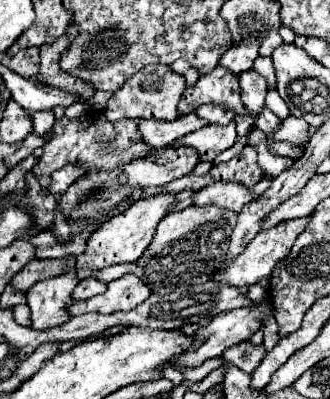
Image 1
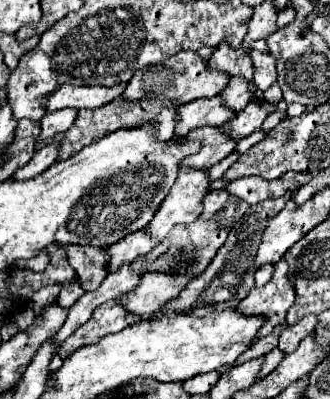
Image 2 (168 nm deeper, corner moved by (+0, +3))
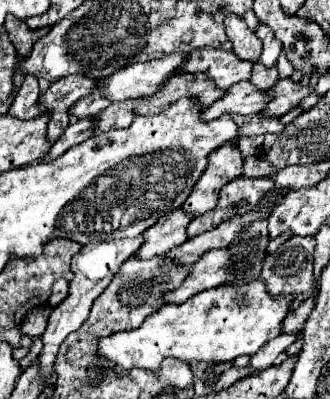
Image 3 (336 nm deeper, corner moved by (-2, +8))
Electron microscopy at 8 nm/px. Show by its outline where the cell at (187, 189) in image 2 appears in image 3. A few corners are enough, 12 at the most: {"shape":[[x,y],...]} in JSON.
{"shape":[[237,144],[209,156],[201,180],[179,210],[201,216],[215,208],[219,190],[241,174]]}

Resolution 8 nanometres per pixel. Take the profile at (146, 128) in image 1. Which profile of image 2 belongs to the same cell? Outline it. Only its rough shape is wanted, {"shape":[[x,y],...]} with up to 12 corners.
{"shape":[[219,95],[195,99],[179,109],[175,135],[203,125],[223,125],[237,111]]}

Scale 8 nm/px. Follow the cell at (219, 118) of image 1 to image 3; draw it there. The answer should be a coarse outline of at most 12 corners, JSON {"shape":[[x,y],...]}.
{"shape":[[255,62],[249,78],[255,88],[269,90],[277,82],[277,68]]}

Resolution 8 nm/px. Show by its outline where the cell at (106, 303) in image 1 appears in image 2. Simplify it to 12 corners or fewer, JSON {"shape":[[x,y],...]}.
{"shape":[[147,273],[119,297],[131,313],[149,317],[179,297],[193,277]]}

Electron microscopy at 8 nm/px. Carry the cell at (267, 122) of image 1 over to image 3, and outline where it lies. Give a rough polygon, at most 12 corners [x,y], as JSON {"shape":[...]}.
{"shape":[[237,14],[225,18],[225,30],[239,60],[257,62],[261,40]]}

